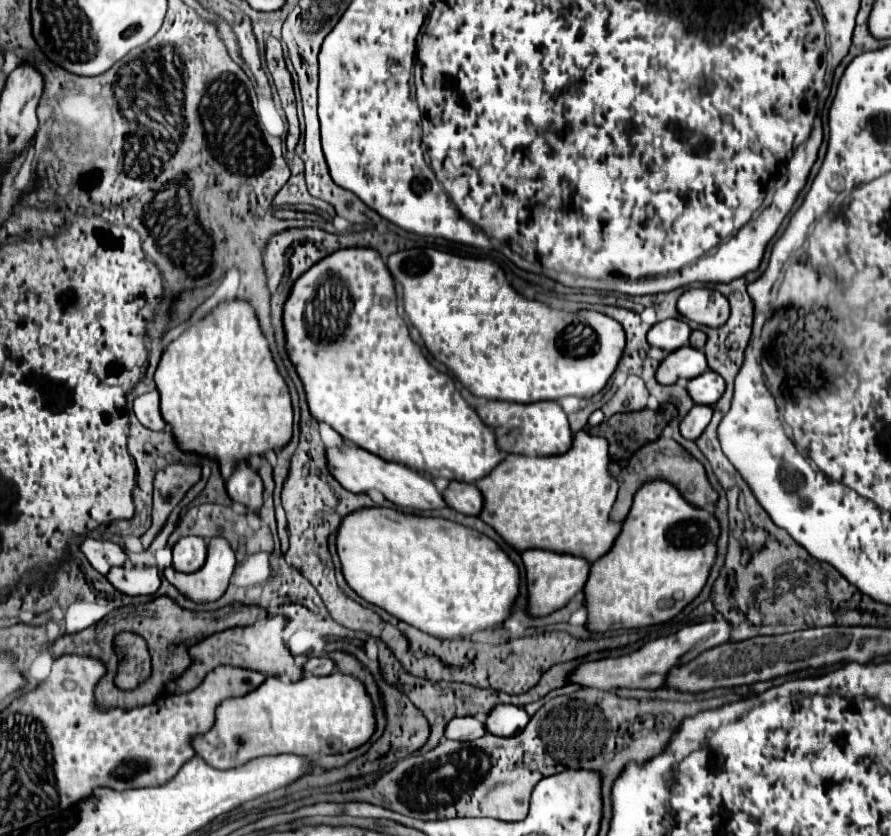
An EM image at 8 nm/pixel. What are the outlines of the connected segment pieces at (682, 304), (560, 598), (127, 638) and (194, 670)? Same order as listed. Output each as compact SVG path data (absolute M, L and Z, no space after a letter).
M690 288L678 300L678 310L688 320L698 324L720 328L730 318L730 304L718 292L710 288Z
M538 548L522 552L522 562L526 568L526 580L528 580L528 584L526 584L526 590L528 590L526 612L534 618L552 614L554 610L562 608L572 596L582 592L582 588L588 580L588 572L590 572L590 564L578 556L556 554L556 552L538 550Z
M124 632L114 640L114 652L118 656L118 672L114 684L120 690L132 690L148 678L148 648L146 640Z
M274 616L274 618L268 618L260 626L230 628L230 630L224 630L224 632L218 632L218 634L204 638L202 642L198 642L196 646L192 646L188 650L190 658L192 658L190 668L180 678L170 680L164 686L164 694L182 694L182 692L194 690L196 684L200 684L206 678L206 674L220 664L222 666L224 664L238 666L238 668L254 668L256 672L266 672L266 676L282 676L284 680L302 678L302 664L296 662L296 658L290 654L290 650L282 642L284 622L286 620L282 616Z

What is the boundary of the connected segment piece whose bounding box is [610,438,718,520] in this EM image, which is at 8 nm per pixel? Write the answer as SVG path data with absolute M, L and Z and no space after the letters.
M658 438L656 442L650 442L646 446L642 446L628 462L626 466L622 468L620 476L618 476L618 484L620 484L620 490L618 490L618 500L622 500L620 506L614 506L614 510L610 512L610 518L612 520L622 520L630 506L632 506L632 498L634 494L638 492L638 488L650 480L666 480L670 484L674 484L678 488L678 492L682 492L682 498L688 502L688 504L694 504L696 508L704 508L706 504L716 504L718 500L718 494L712 490L708 478L706 478L706 472L704 472L704 466L694 460L676 440L672 438Z

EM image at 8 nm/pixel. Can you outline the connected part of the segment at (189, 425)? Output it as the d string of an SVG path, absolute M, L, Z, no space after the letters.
M244 300L216 306L172 340L162 354L154 380L160 392L162 418L170 424L172 436L182 452L194 452L216 462L228 460L236 466L248 462L254 454L266 456L268 450L284 448L292 440L292 404L288 386L272 360L252 306Z

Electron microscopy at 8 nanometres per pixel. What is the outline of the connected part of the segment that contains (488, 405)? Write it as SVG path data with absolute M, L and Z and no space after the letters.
M484 402L476 406L480 420L494 430L496 446L506 454L524 456L558 456L570 450L572 432L568 426L568 416L558 402L534 402L534 404L514 404L514 402Z

